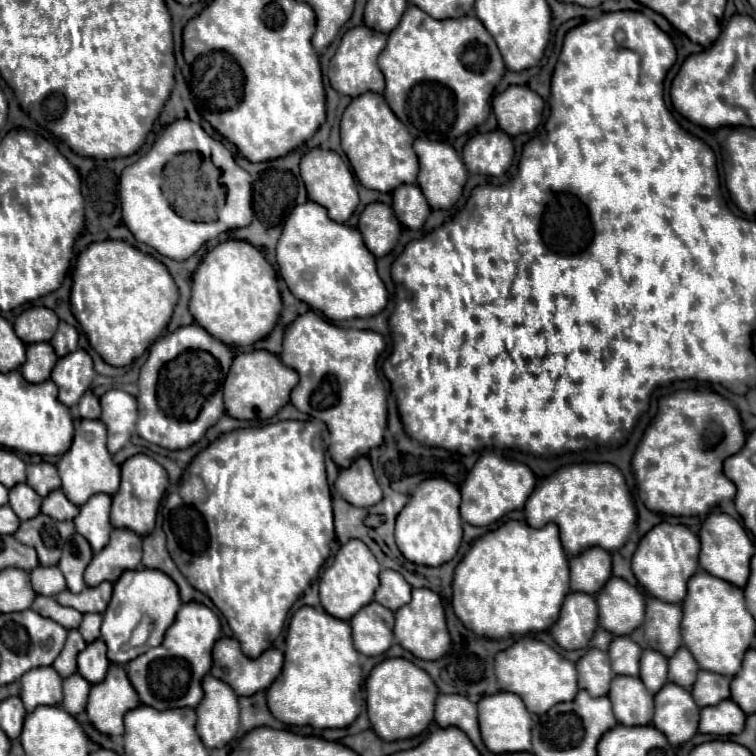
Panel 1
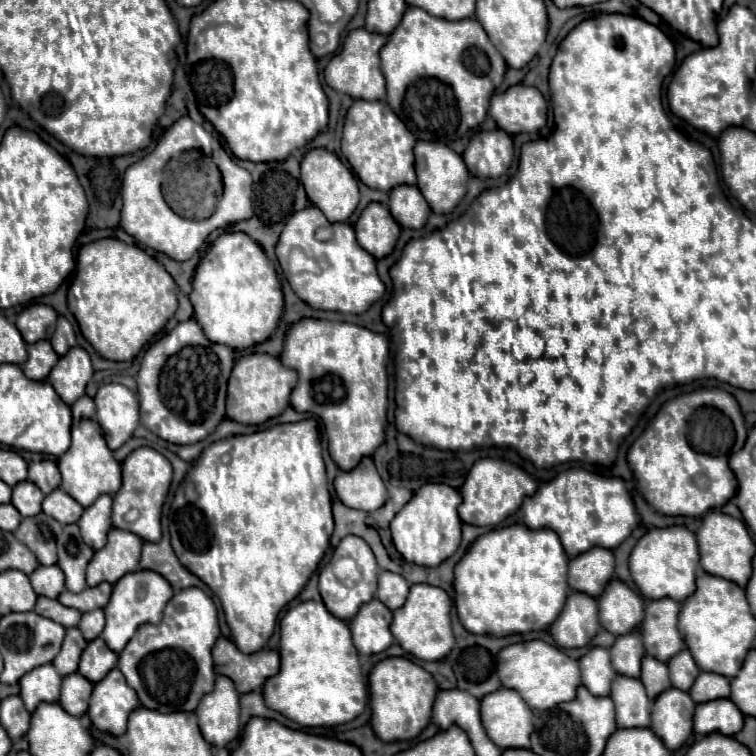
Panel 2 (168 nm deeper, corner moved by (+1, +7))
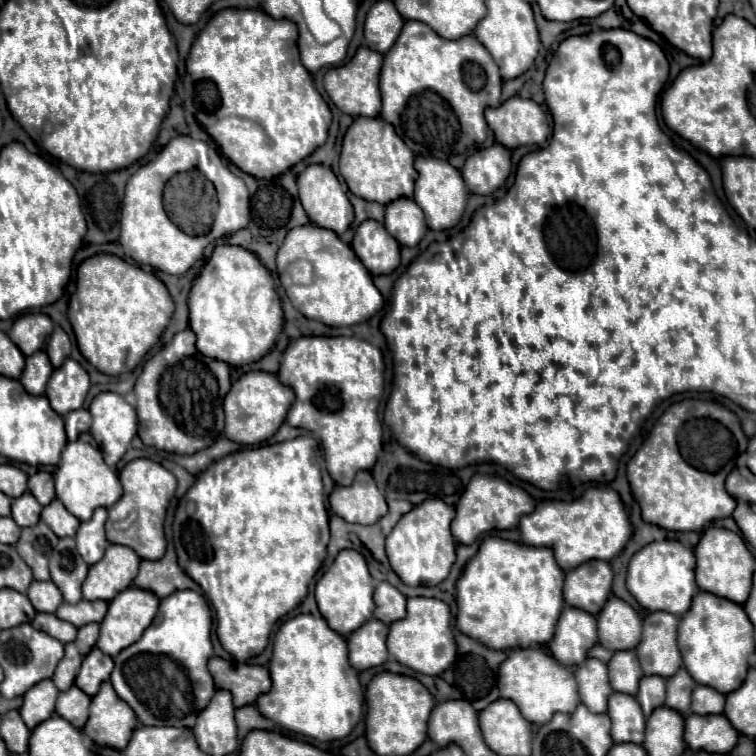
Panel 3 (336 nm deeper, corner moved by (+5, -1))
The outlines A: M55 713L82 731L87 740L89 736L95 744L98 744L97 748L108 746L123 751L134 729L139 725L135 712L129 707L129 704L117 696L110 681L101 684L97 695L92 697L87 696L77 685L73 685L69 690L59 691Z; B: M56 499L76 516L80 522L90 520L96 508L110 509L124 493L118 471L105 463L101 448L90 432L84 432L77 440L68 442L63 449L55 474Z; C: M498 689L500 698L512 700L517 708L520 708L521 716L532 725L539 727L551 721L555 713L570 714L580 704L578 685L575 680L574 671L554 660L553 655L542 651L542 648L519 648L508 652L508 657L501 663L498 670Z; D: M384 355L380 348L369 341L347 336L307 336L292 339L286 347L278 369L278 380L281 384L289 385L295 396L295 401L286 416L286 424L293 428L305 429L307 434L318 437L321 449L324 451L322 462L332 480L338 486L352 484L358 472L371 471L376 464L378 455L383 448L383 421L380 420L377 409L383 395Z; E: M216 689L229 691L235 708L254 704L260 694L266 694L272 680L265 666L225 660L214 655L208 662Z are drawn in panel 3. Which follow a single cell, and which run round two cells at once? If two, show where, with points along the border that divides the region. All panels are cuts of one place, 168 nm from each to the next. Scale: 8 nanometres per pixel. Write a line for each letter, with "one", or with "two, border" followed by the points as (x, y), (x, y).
A: two, border (91, 697), (88, 717), (82, 730)
B: one
C: one
D: one
E: one

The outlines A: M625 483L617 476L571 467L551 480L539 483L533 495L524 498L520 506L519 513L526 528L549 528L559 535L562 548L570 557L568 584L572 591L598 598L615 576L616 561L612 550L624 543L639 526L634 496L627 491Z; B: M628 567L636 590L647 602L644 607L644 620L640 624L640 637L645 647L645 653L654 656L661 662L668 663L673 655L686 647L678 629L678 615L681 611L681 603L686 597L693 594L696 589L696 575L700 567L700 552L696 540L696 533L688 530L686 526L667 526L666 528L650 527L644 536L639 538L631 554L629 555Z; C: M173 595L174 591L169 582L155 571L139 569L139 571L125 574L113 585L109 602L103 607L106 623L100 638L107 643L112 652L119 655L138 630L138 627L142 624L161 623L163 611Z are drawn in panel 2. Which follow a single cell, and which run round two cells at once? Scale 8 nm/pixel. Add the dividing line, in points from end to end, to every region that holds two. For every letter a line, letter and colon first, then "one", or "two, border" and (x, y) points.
A: two, border (611, 550), (606, 547), (594, 546), (570, 558)
B: two, border (647, 600), (650, 598), (671, 597), (680, 603)
C: one

